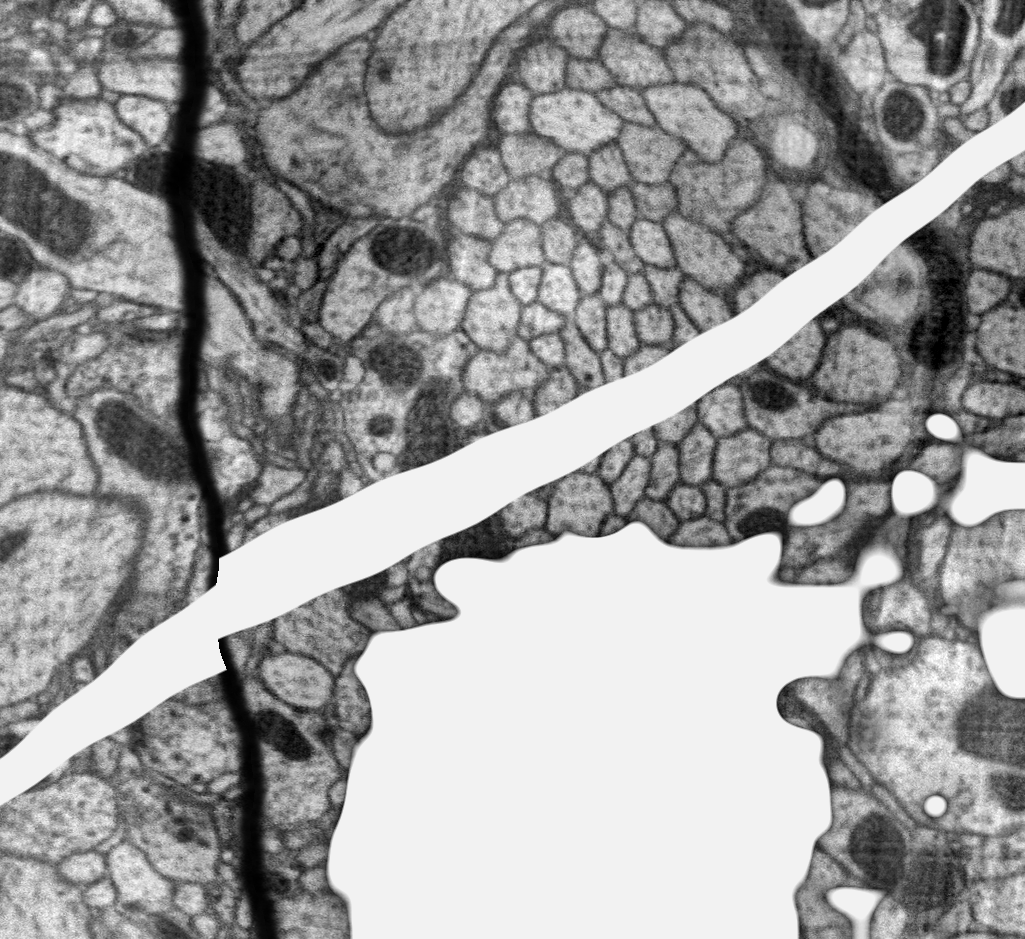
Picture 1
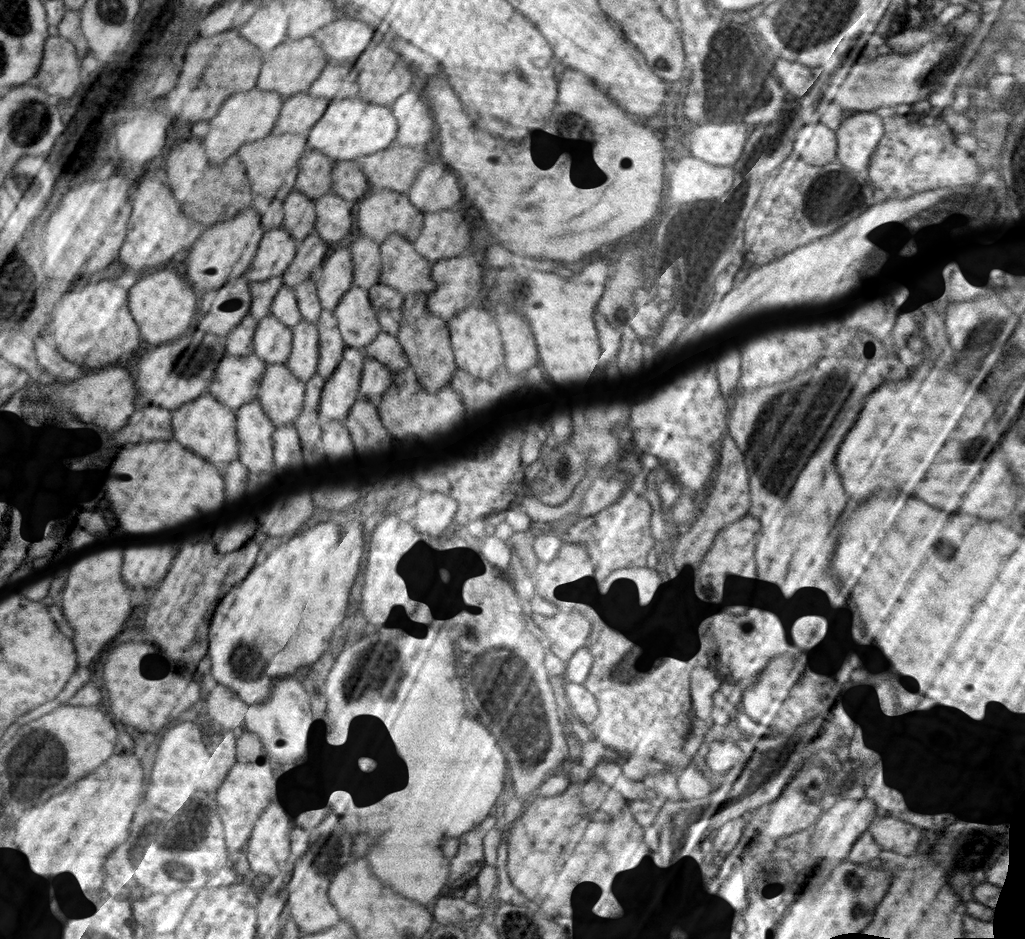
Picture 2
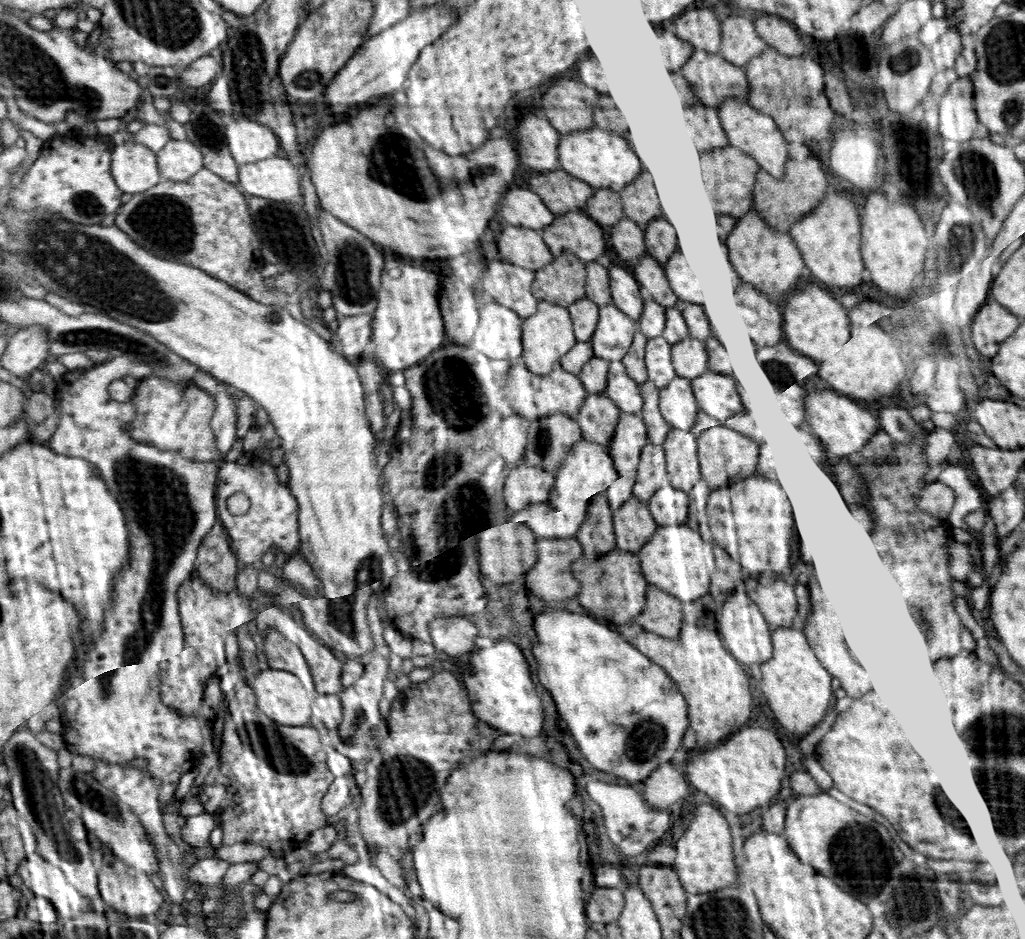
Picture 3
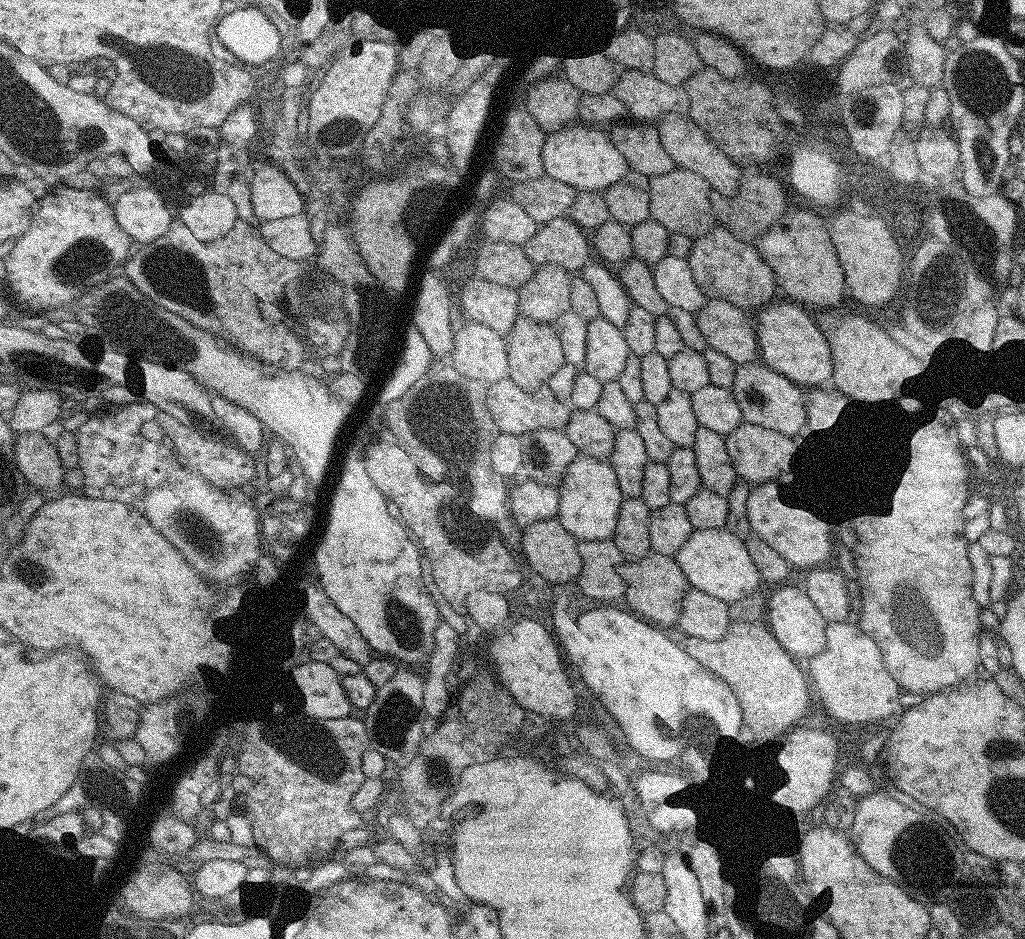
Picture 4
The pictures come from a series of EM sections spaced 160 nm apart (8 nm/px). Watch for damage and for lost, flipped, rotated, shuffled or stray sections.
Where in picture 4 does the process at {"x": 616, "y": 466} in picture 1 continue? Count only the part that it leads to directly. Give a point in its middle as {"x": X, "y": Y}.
{"x": 628, "y": 457}

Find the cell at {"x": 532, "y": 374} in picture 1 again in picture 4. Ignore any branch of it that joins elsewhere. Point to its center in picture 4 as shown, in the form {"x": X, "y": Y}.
{"x": 512, "y": 411}

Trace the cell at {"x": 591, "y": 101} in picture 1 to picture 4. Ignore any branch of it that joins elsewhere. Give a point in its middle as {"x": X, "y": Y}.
{"x": 583, "y": 158}

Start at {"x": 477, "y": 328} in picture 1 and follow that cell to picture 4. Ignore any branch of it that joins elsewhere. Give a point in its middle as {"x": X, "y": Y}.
{"x": 533, "y": 350}

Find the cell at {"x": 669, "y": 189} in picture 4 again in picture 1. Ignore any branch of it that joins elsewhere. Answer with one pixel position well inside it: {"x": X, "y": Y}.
{"x": 648, "y": 152}

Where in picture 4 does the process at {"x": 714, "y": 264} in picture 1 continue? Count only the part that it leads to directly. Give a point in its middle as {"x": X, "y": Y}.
{"x": 724, "y": 269}

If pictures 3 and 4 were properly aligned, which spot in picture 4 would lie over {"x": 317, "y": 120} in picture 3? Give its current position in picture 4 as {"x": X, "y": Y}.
{"x": 349, "y": 172}

